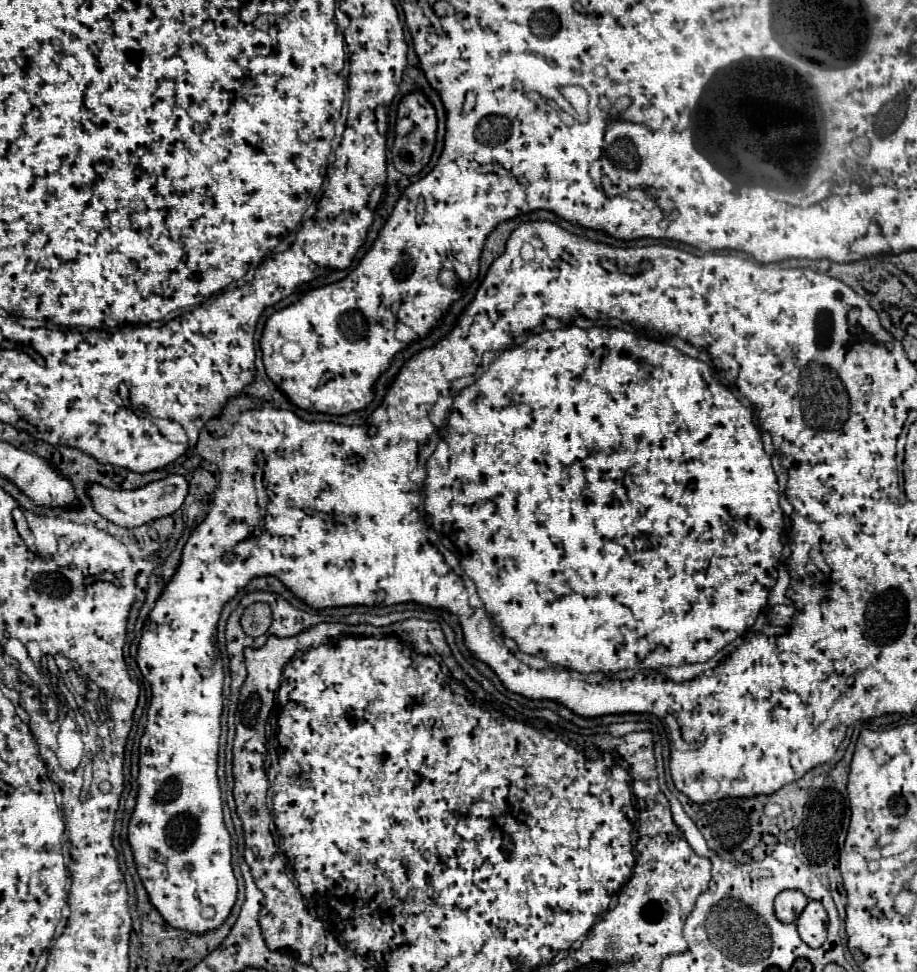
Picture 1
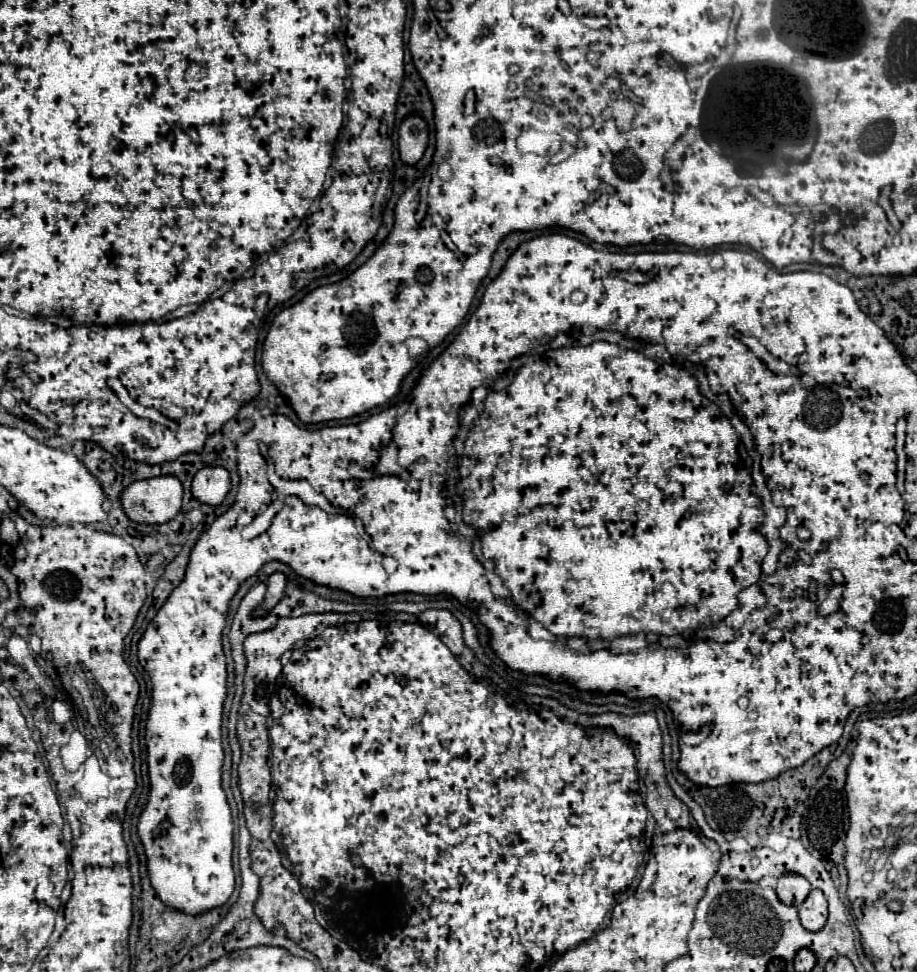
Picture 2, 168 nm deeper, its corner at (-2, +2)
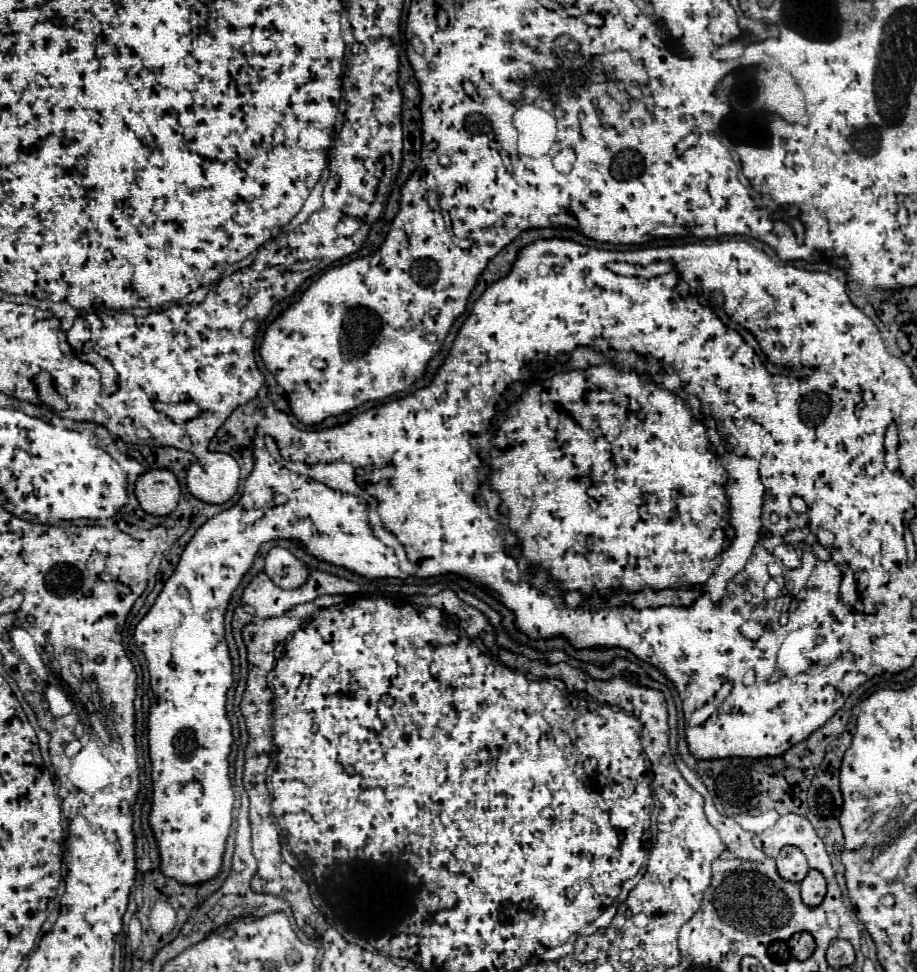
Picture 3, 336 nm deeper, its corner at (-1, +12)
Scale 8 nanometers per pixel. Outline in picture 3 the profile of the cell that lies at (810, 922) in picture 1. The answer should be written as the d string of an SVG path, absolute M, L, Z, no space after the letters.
M809 870L807 878L801 882L801 900L805 906L819 906L823 902L823 896L825 896L825 890L827 890L827 884L825 884L825 878L821 876L821 872L817 870Z

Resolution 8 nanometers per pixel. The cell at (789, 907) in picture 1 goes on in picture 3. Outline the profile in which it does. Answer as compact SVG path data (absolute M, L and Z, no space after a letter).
M785 846L781 850L781 854L777 856L777 870L779 870L779 876L789 882L801 882L809 874L807 860L803 852L795 846Z

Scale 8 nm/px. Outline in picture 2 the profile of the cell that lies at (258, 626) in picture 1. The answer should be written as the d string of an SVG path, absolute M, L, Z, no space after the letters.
M274 572L270 578L268 578L268 592L266 592L266 602L254 612L254 616L262 616L266 614L266 610L270 610L270 606L274 606L282 596L284 596L284 590L286 590L286 574L284 572Z

